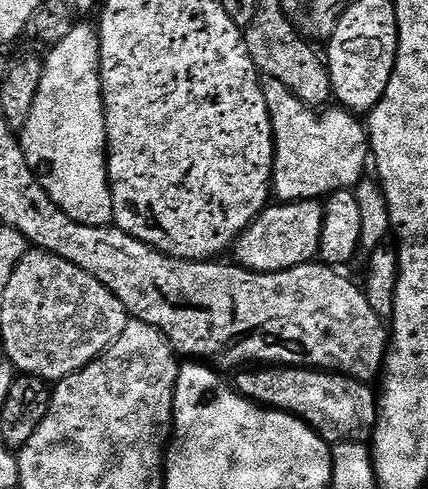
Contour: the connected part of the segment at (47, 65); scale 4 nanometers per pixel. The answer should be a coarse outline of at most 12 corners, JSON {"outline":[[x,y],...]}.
{"outline":[[95,28],[51,46],[22,144],[70,219],[111,225]]}

